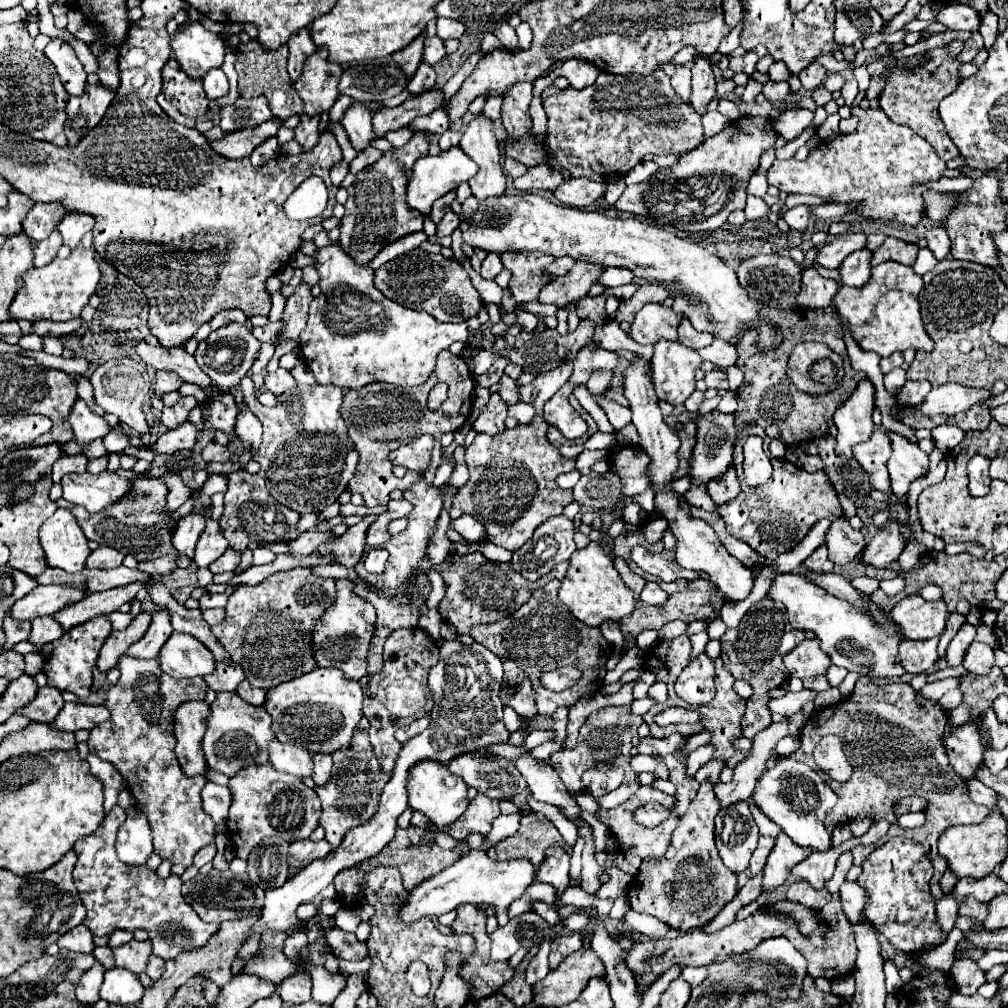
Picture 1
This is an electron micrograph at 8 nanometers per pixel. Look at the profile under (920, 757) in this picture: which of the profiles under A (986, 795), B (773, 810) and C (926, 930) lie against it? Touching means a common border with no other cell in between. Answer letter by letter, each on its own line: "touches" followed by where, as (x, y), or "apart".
A: touches (971, 799)
B: touches (833, 805)
C: touches (930, 863)

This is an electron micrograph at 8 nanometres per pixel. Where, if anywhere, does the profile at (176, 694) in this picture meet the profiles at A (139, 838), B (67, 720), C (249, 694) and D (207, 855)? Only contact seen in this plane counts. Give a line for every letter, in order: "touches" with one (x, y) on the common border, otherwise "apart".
A: touches (148, 824)
B: touches (107, 719)
C: apart
D: touches (198, 851)

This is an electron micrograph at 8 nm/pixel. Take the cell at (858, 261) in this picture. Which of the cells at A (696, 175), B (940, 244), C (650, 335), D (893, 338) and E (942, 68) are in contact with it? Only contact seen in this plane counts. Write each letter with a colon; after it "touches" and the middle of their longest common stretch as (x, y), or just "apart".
A: apart
B: apart
C: apart
D: touches (861, 285)
E: apart

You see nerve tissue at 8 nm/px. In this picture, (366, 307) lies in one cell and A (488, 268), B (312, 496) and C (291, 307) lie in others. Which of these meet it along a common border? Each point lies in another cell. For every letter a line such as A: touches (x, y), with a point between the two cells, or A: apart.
A: apart
B: touches (330, 384)
C: touches (307, 316)

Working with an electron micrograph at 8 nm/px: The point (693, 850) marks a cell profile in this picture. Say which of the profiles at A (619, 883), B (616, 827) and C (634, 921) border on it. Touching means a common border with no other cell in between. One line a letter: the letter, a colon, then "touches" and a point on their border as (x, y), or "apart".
A: touches (628, 885)
B: touches (669, 842)
C: touches (651, 915)

